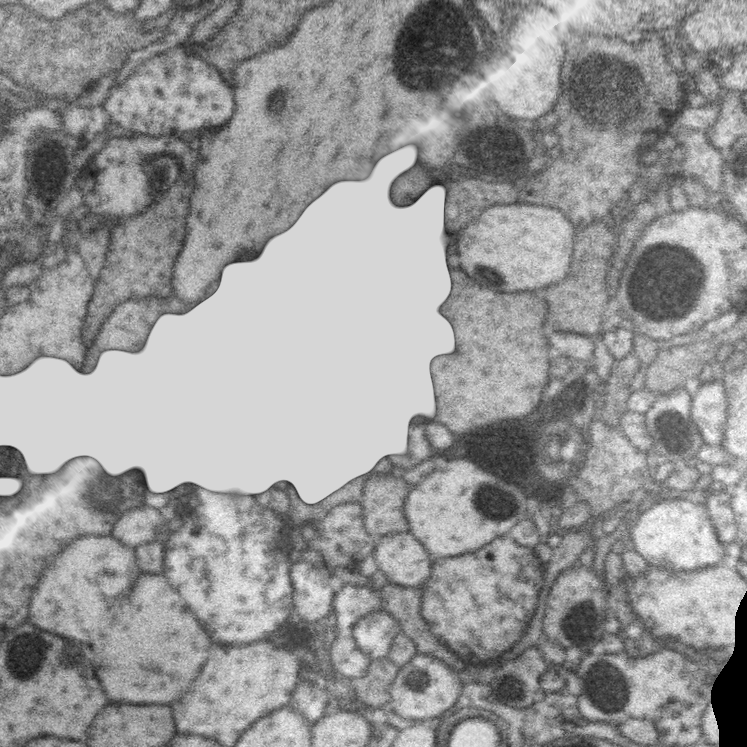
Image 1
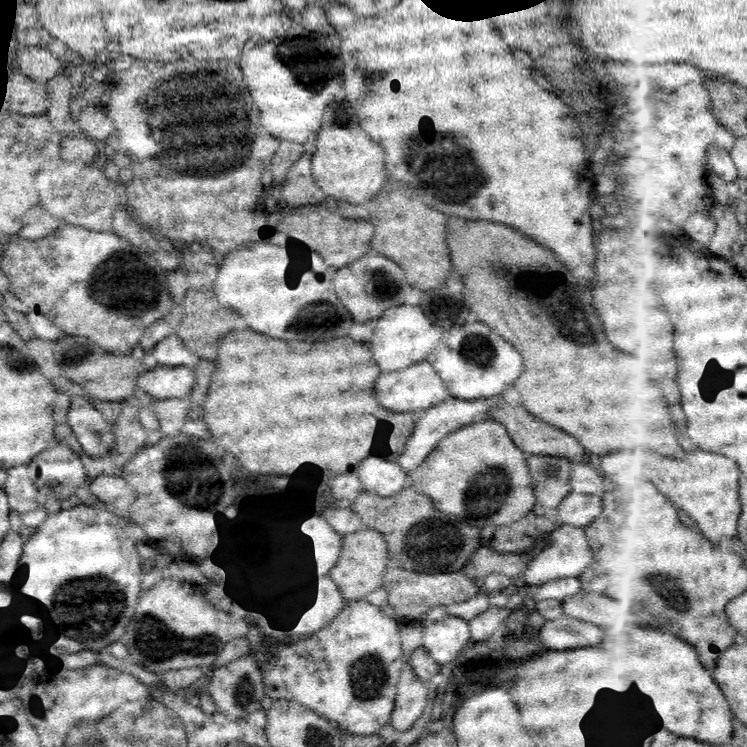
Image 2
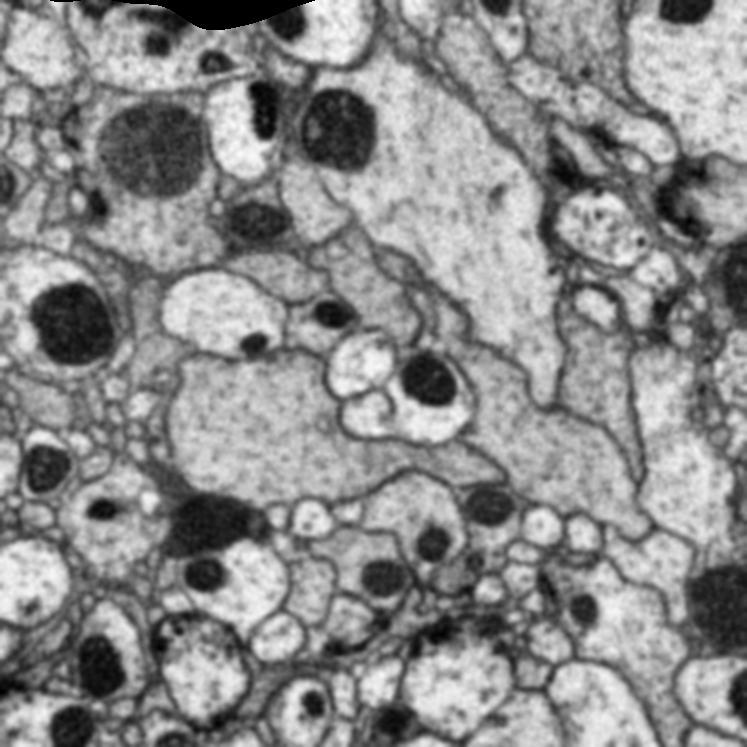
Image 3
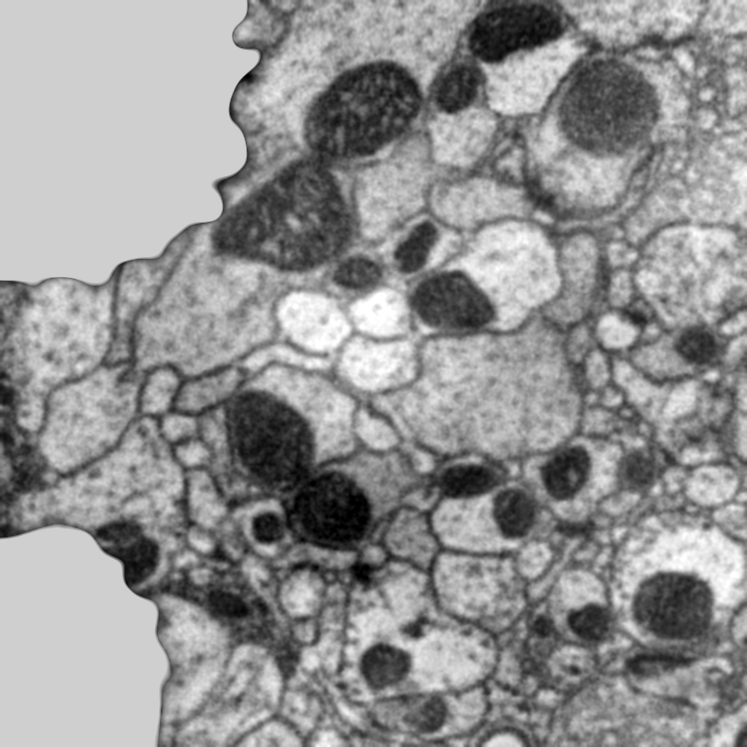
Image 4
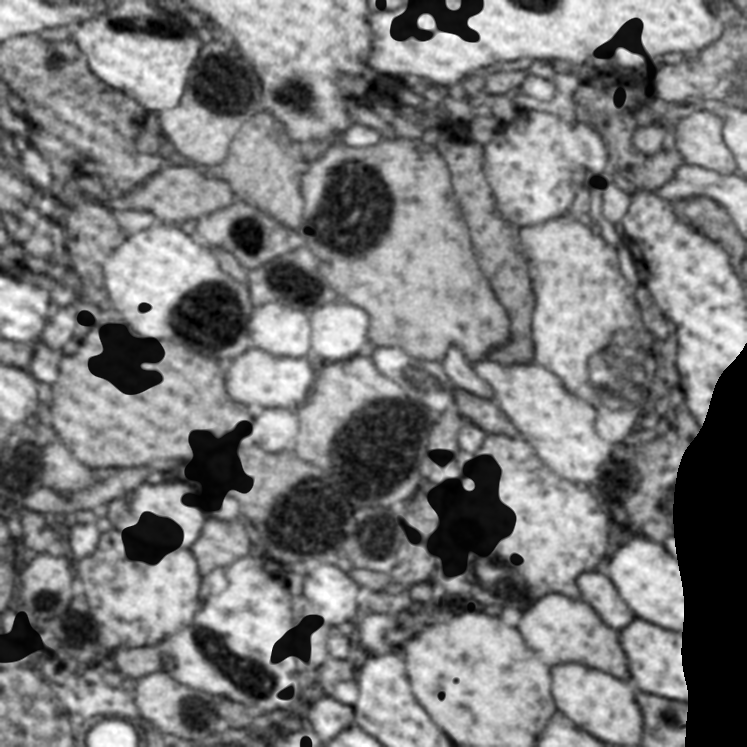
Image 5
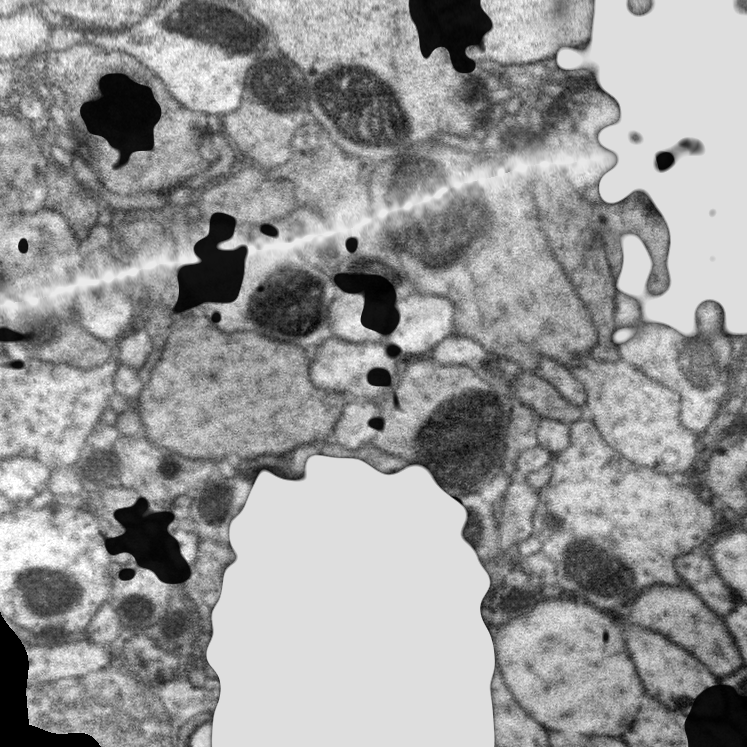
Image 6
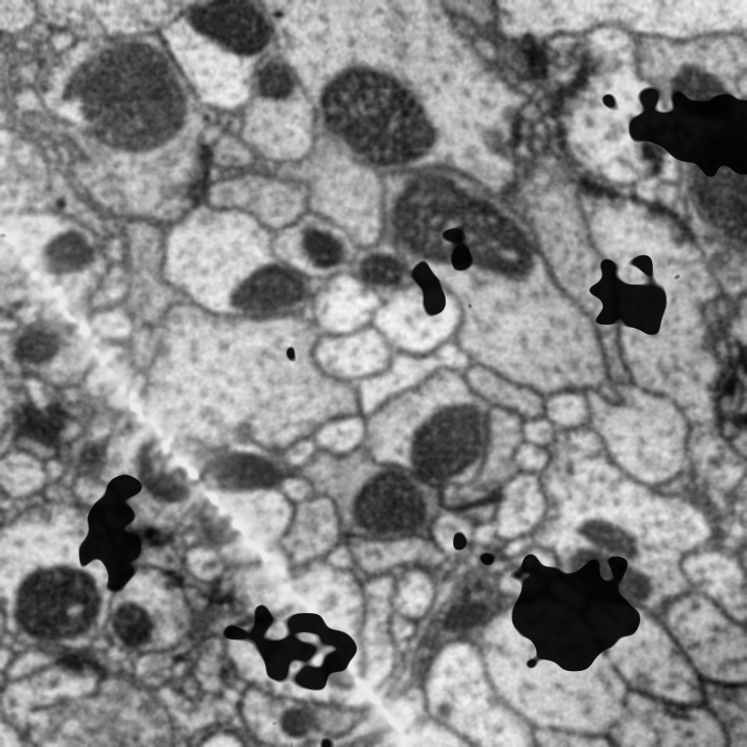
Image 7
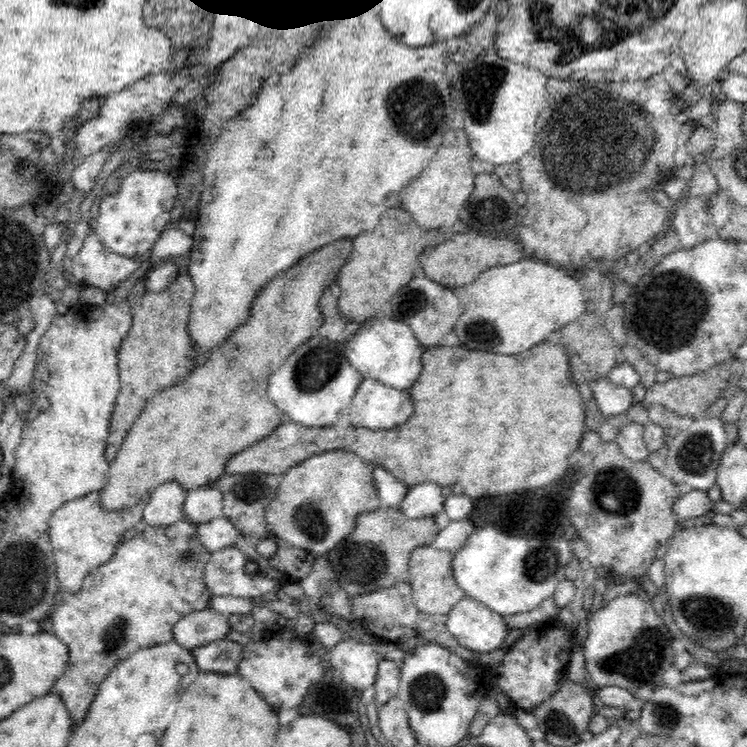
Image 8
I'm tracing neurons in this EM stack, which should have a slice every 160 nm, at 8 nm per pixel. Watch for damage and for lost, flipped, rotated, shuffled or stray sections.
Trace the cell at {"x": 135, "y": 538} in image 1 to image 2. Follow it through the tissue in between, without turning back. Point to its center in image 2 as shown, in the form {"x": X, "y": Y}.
{"x": 596, "y": 609}

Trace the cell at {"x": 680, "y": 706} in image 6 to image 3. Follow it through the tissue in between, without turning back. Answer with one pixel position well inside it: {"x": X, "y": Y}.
{"x": 612, "y": 733}

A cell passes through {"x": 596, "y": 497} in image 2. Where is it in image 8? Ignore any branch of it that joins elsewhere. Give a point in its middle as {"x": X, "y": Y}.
{"x": 215, "y": 535}

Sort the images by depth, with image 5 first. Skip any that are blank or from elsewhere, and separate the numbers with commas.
5, 6, 4, 7, 2, 8, 3, 1

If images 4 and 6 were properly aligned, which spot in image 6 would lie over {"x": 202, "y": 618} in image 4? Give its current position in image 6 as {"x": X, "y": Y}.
{"x": 524, "y": 625}

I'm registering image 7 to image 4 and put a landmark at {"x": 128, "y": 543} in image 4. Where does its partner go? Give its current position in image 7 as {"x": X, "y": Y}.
{"x": 588, "y": 547}

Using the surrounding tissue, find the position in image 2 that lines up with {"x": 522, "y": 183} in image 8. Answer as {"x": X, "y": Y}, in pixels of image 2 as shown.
{"x": 271, "y": 166}

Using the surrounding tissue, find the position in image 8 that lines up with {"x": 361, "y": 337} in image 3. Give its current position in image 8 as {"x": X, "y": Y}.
{"x": 382, "y": 324}

